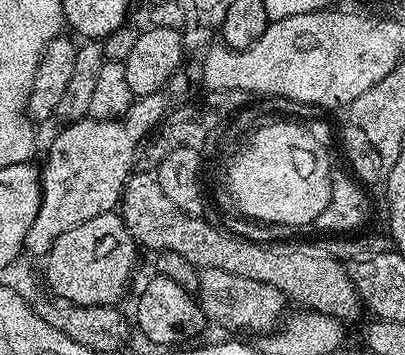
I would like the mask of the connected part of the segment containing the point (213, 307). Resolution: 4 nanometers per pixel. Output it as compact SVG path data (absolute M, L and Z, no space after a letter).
M213 267L203 268L199 275L200 284L197 285L195 294L209 324L217 323L228 331L244 331L247 327L252 331L260 331L259 333L276 330L285 314L286 296L281 291L276 291L274 285L250 281L250 277L238 277L238 273L226 273L226 269Z

